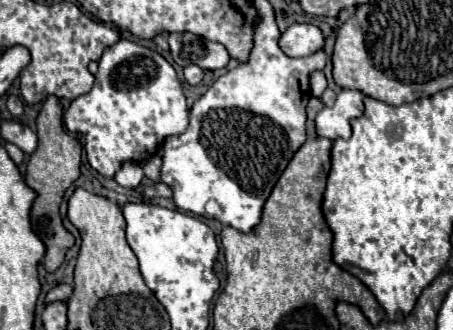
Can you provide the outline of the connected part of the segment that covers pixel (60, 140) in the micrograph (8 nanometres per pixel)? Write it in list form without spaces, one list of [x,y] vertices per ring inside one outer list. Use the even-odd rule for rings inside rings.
[[[50,95],[36,119],[36,133],[38,133],[38,147],[36,153],[30,155],[28,159],[28,169],[26,169],[26,183],[32,187],[38,197],[34,199],[34,205],[30,209],[30,221],[32,229],[36,235],[44,241],[46,245],[46,255],[44,255],[44,269],[48,273],[54,273],[60,263],[64,261],[66,251],[74,245],[74,237],[64,229],[62,217],[60,217],[60,203],[64,197],[64,191],[80,177],[80,143],[68,135],[68,131],[62,125],[62,105],[60,101]]]

